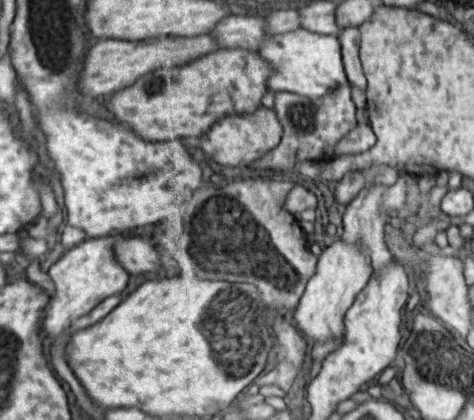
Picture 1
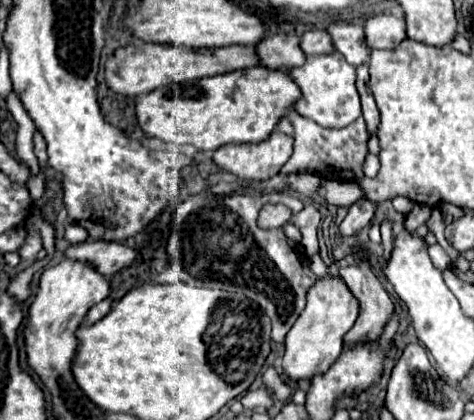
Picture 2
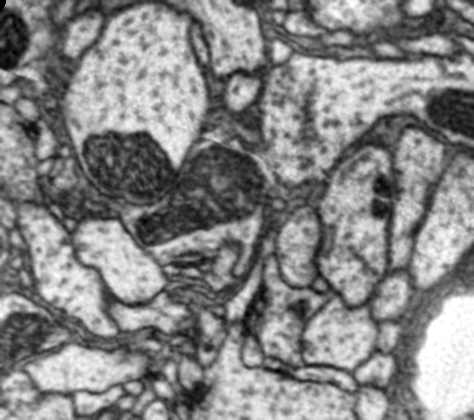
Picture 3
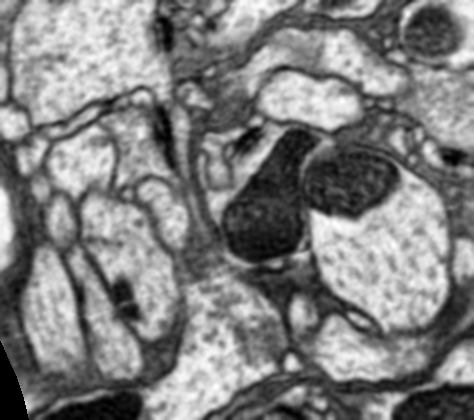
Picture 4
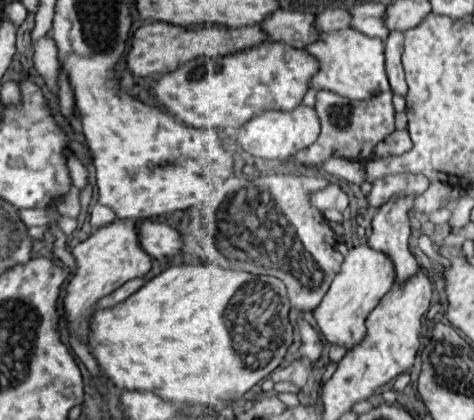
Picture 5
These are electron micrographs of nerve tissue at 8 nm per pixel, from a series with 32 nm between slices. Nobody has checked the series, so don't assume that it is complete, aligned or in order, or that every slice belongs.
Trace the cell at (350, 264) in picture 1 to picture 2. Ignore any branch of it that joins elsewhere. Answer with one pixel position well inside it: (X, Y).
(315, 343)

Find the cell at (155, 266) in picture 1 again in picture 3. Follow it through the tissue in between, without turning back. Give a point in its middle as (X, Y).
(241, 90)

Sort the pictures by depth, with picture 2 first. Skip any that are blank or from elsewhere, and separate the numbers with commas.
2, 4, 3, 5, 1

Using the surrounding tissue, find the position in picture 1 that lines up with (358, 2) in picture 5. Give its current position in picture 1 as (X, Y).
(310, 2)

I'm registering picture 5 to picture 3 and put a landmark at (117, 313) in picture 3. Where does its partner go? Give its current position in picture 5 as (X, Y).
(403, 284)

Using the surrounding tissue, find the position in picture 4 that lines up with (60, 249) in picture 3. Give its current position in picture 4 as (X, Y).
(359, 77)

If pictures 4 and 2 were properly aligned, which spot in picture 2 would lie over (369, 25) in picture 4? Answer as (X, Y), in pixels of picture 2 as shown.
(377, 402)

